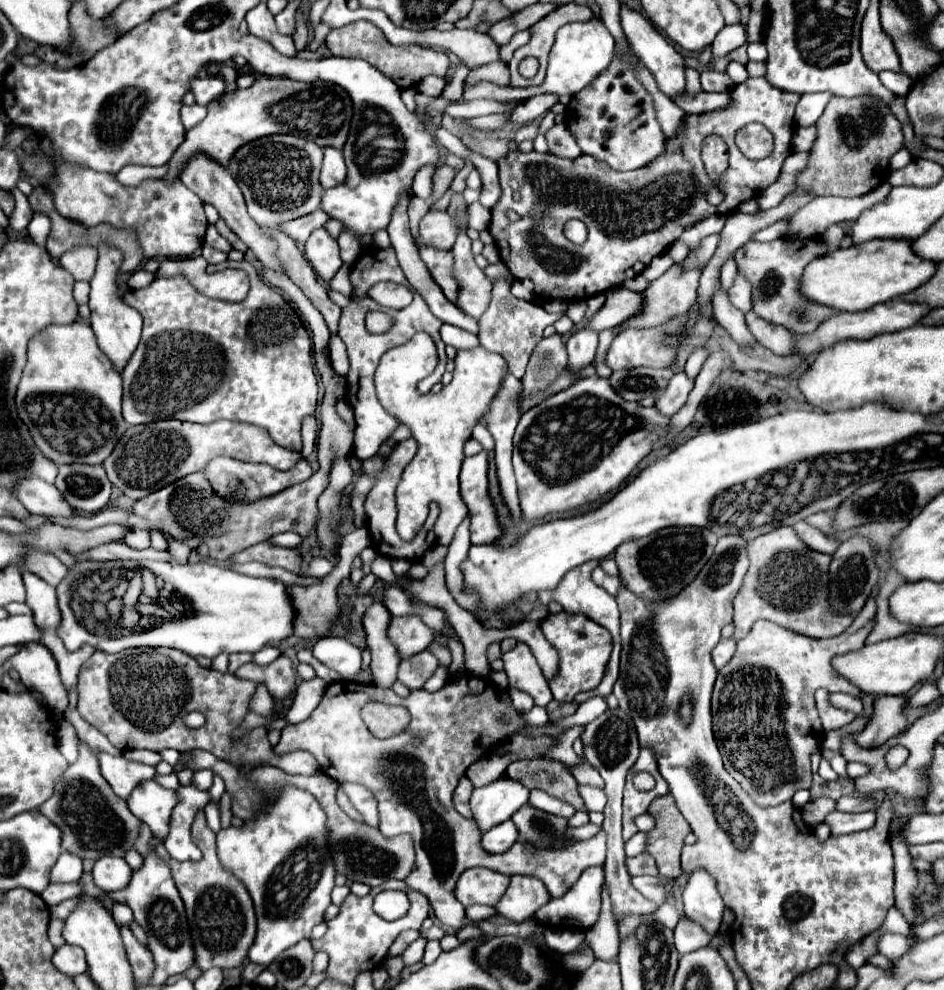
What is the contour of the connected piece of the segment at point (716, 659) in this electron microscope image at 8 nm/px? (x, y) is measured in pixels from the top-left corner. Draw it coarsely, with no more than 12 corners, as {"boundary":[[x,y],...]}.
{"boundary":[[733,639],[719,641],[713,649],[717,669],[725,667],[733,657]]}

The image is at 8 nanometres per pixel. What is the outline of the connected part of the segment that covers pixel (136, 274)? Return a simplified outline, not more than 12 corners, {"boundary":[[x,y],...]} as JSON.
{"boundary":[[137,269],[131,273],[127,285],[131,289],[147,287],[155,277]]}

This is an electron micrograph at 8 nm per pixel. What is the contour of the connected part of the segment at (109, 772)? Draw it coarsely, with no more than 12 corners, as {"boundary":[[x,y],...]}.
{"boundary":[[99,753],[101,775],[125,801],[153,767]]}

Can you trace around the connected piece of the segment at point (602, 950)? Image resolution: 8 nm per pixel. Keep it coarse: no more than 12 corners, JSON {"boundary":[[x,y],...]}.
{"boundary":[[607,883],[601,891],[601,915],[585,931],[597,959],[619,955],[617,921]]}

